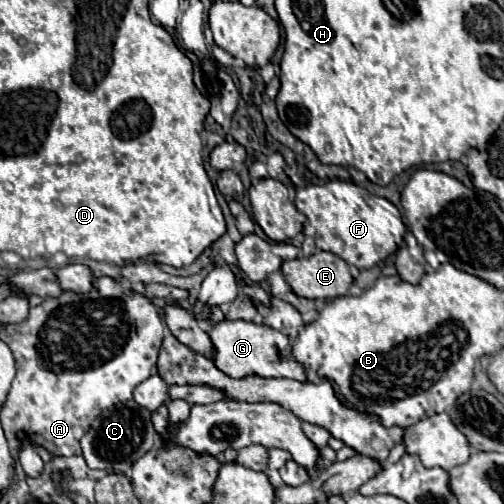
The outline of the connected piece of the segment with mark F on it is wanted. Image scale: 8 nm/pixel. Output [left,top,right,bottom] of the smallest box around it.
[294,180,404,269]

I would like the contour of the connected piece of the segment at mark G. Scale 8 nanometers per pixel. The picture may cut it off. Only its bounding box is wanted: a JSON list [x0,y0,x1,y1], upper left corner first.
[208,321,306,381]

